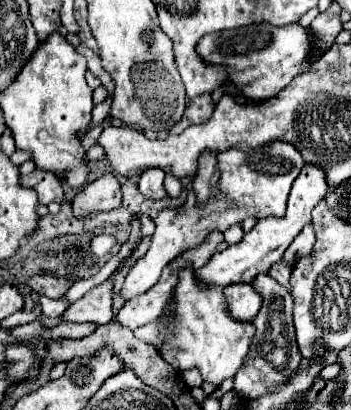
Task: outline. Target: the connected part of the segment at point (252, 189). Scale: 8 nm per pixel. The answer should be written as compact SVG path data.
M284 141L268 143L252 153L228 149L224 153L218 153L216 159L220 169L220 185L218 185L220 195L212 197L208 205L202 209L192 207L188 211L182 211L180 207L176 207L176 209L164 209L158 213L158 217L154 217L156 231L152 235L152 245L148 253L142 259L138 259L136 265L130 269L130 273L122 283L122 289L118 291L118 295L124 301L146 293L160 279L164 265L168 265L184 251L198 247L210 231L214 229L224 231L230 225L244 221L246 217L256 217L256 219L264 219L272 215L282 217L286 213L290 187L304 167L304 159L300 159L300 153L296 151L296 147Z

